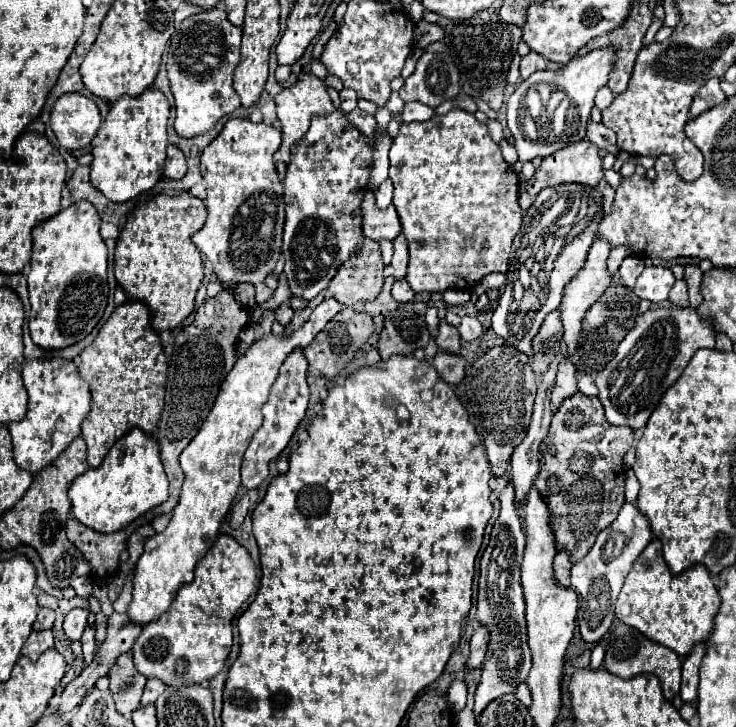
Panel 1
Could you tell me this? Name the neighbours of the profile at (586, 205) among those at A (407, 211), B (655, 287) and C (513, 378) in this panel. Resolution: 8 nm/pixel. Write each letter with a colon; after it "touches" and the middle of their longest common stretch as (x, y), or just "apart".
A: touches (512, 242)
B: apart
C: touches (518, 350)

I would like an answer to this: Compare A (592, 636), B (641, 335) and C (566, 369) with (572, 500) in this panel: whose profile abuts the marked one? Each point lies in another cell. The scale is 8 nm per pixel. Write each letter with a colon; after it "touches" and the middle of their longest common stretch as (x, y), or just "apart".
A: touches (600, 532)
B: touches (610, 422)
C: touches (564, 401)

